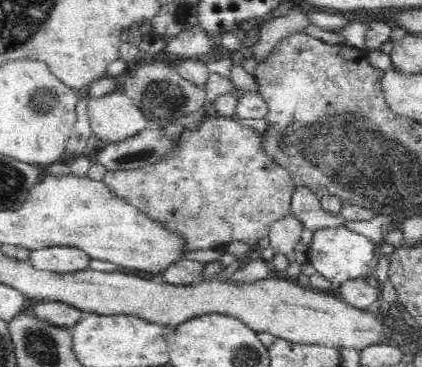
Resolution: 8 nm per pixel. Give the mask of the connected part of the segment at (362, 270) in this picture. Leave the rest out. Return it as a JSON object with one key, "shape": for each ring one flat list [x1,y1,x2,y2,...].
{"shape":[[345,226,315,230,307,250,308,262,316,268,318,274,332,282,335,287,350,280,366,277,372,270,377,256,378,248,369,237,349,230]]}

